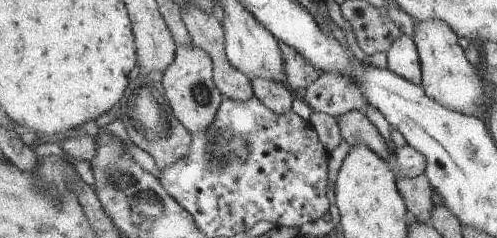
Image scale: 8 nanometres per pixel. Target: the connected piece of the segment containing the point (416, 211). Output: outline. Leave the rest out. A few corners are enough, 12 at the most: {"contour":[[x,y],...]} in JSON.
{"contour":[[423,174],[397,176],[411,218],[429,222],[433,189]]}

